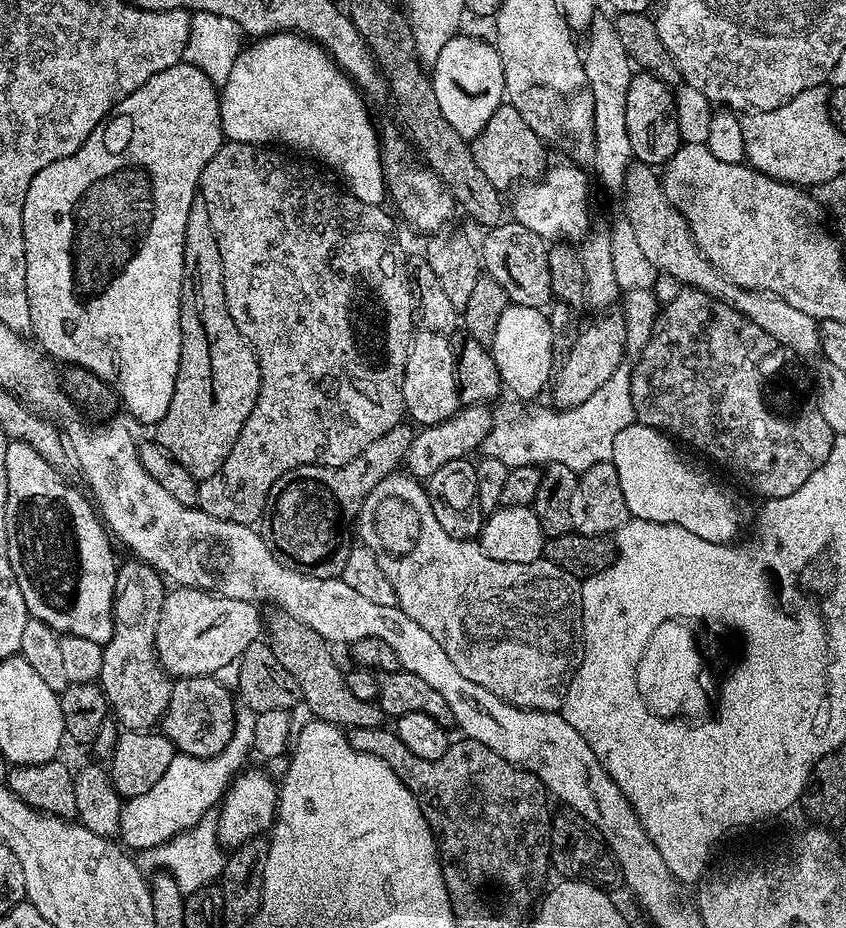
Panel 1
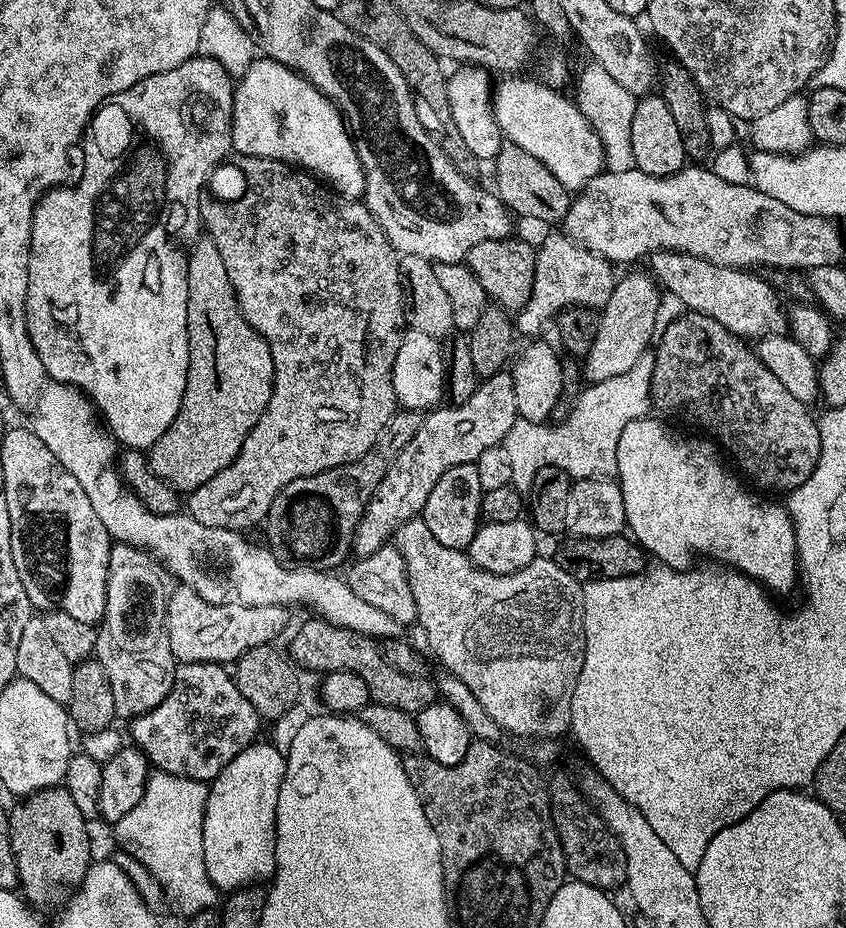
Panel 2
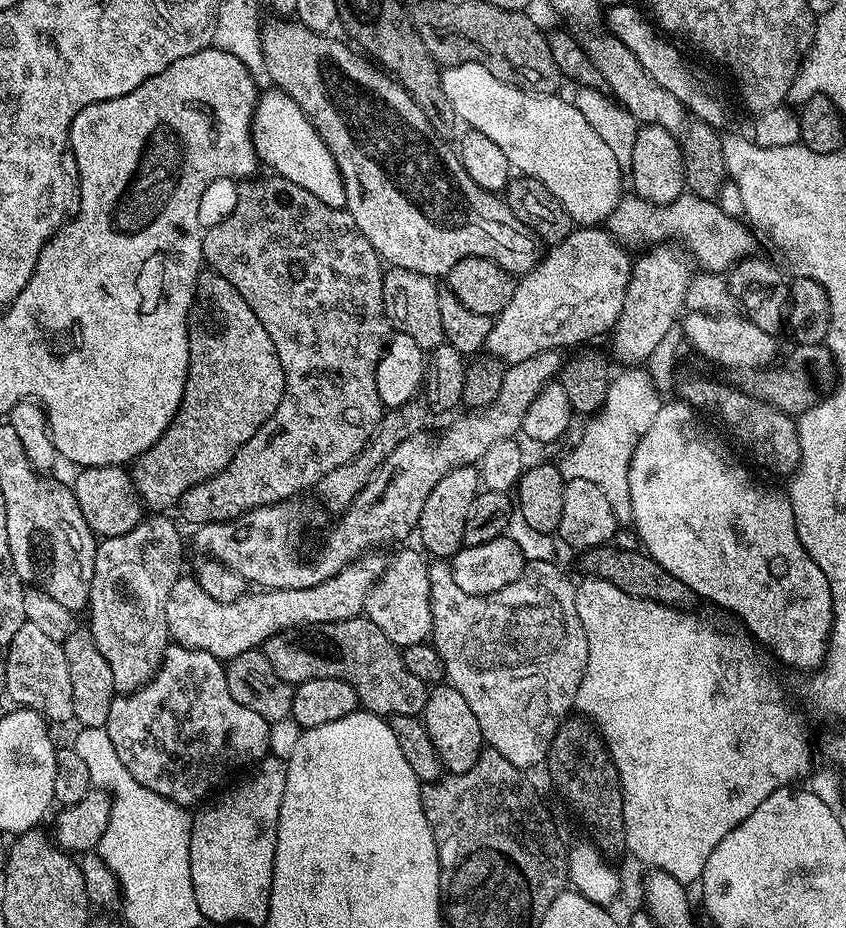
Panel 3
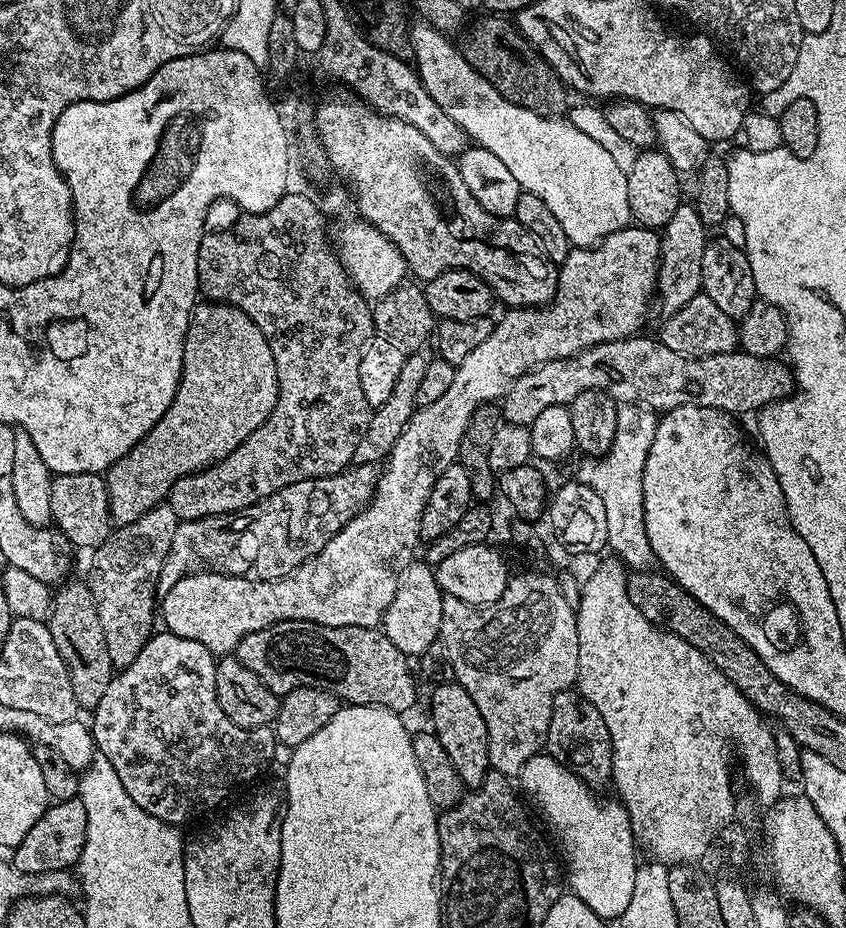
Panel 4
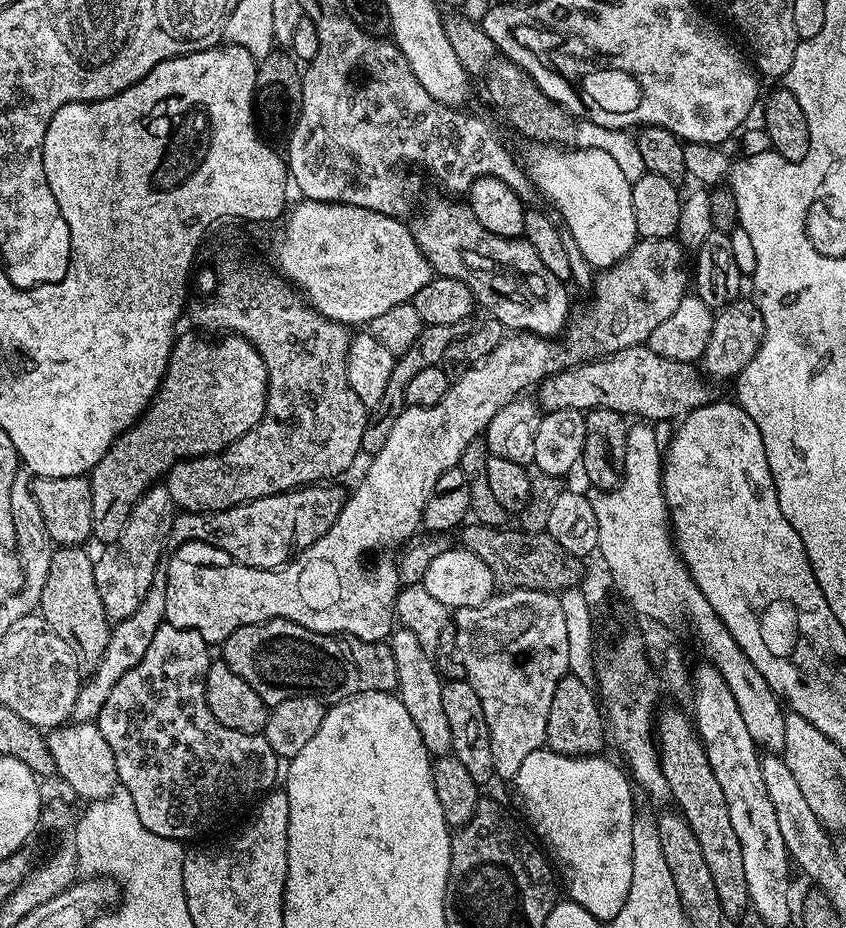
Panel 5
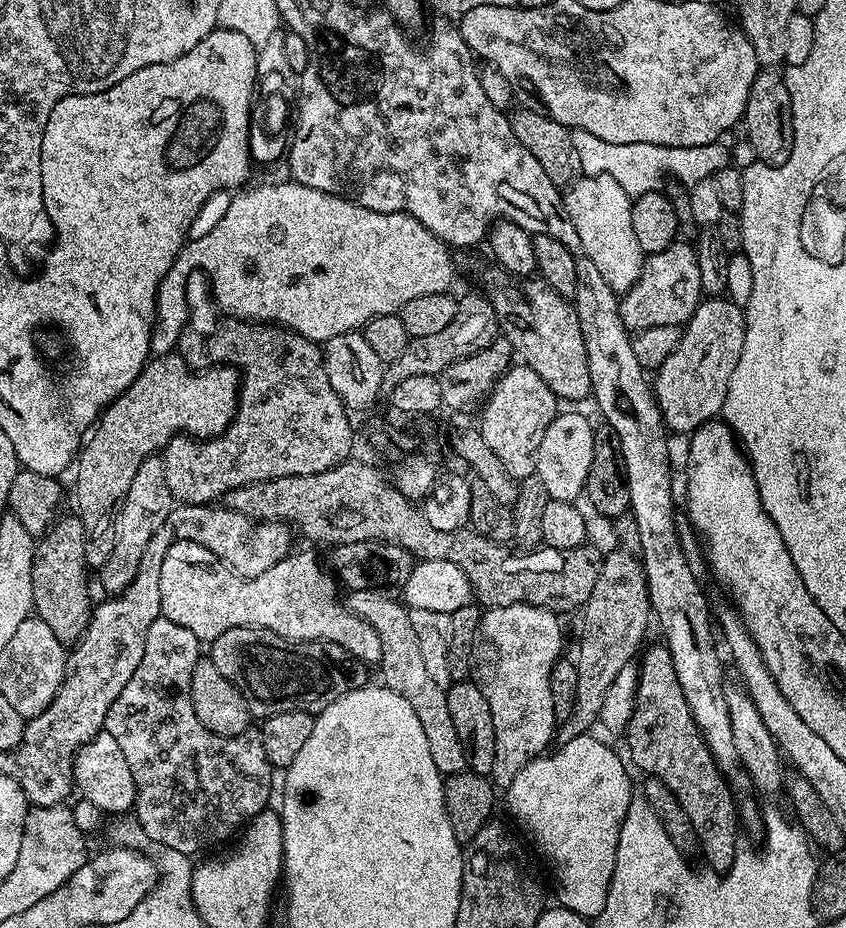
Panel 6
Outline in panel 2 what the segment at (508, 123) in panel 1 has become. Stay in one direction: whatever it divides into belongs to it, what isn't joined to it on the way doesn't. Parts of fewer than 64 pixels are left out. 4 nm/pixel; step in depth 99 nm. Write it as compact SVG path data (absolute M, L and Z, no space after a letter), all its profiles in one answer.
M505 143L496 156L494 167L494 191L509 213L517 217L525 216L528 220L545 220L548 224L554 223L555 220L563 221L567 217L569 189L564 188L562 182L558 182L558 178L554 178L554 174L550 174L550 170L546 170L542 162L538 162L538 158L526 154L526 150L522 150L516 144Z

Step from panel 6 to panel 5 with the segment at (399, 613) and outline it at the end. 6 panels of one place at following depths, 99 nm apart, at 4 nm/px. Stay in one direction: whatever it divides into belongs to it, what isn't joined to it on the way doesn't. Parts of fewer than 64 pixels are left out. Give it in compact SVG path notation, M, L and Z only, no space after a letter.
M403 626L393 631L390 647L394 656L394 666L398 668L395 691L402 706L406 706L406 714L410 714L414 726L418 726L418 734L422 734L422 746L426 746L428 755L432 758L449 755L452 750L450 726L442 707L442 686L445 681L436 668L435 659L426 650L422 650L418 638Z

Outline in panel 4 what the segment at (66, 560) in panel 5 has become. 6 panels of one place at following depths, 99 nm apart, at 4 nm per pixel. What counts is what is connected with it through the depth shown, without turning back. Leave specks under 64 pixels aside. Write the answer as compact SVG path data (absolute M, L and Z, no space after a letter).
M83 579L71 580L61 583L55 589L52 610L47 616L46 623L50 634L53 635L58 653L65 660L65 666L69 670L70 685L73 687L74 698L79 707L84 710L95 710L98 702L102 702L102 694L106 694L106 686L110 686L114 667L91 590Z

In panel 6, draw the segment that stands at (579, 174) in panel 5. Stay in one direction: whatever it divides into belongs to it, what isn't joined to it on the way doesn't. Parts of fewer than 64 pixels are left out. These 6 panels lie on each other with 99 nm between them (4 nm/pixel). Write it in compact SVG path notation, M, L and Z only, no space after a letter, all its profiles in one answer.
M584 174L563 193L563 198L570 222L574 222L574 230L578 230L578 238L582 241L583 255L602 274L606 286L612 287L617 294L628 292L630 286L638 282L646 259L634 235L633 197L628 196L614 178Z

